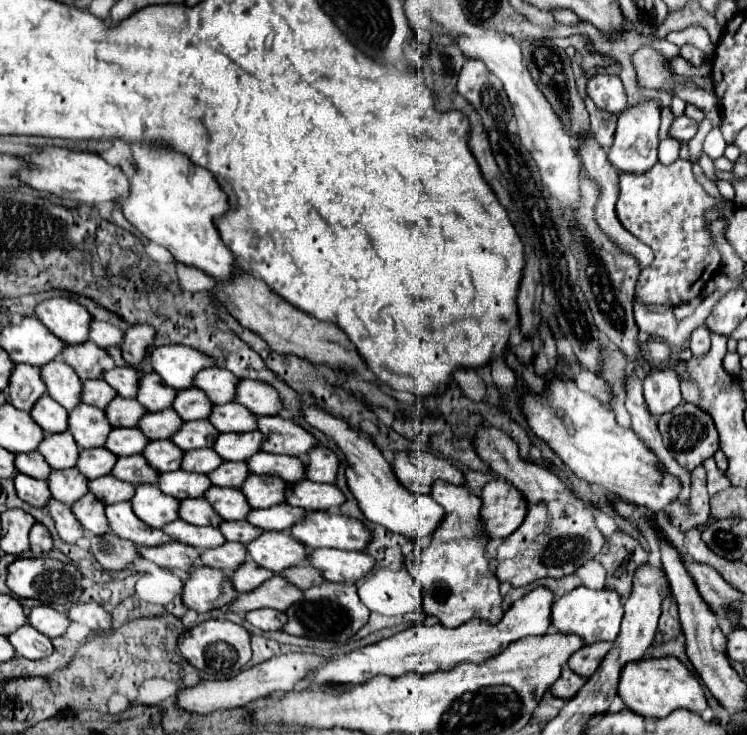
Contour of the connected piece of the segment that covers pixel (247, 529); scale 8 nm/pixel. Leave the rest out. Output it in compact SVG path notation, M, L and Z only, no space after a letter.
M240 520L240 522L222 522L220 524L220 530L222 534L228 538L228 540L236 540L236 542L242 542L242 544L248 544L252 540L256 540L262 530L254 524L250 524L248 520Z

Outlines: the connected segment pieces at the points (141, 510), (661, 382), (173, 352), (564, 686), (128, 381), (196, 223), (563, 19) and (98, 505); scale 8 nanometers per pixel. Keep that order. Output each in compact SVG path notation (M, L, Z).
M154 484L136 486L136 494L132 498L132 508L138 518L142 518L152 528L162 528L174 520L178 520L180 500L164 494Z
M654 370L644 380L644 398L652 414L662 416L676 408L682 402L680 396L680 382L674 374L674 370Z
M160 346L152 352L152 366L154 372L162 376L162 380L180 390L180 388L192 388L194 378L200 370L216 366L212 356L204 356L204 352L190 348L190 346Z
M564 666L562 676L552 684L550 690L552 690L552 694L558 696L558 698L566 698L566 700L570 700L572 696L576 696L576 692L582 688L584 682L586 682L584 676L576 674L576 672L572 672L568 666Z
M132 366L126 368L114 368L108 370L104 374L104 380L118 392L118 396L122 398L134 398L136 390L138 390L138 382L140 382L140 372Z
M132 144L136 174L130 178L130 196L120 200L124 216L148 240L164 246L176 262L194 266L218 282L228 282L240 270L236 256L222 242L216 218L228 212L228 196L214 176L192 164L188 156L168 148Z
M557 8L552 12L552 14L556 21L561 24L575 25L580 22L580 19L571 10Z
M86 494L82 500L72 504L72 512L76 514L76 518L92 534L106 534L110 530L104 508L106 506L92 494Z

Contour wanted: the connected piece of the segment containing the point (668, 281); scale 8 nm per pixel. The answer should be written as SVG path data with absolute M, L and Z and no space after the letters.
M682 158L670 166L656 162L652 170L642 174L620 172L618 218L630 234L648 244L654 252L652 264L642 268L636 282L636 300L640 304L684 304L694 300L706 286L696 282L712 280L720 268L720 252L706 228L708 220L704 220L704 210L710 206L718 206L718 202L694 180L692 164Z

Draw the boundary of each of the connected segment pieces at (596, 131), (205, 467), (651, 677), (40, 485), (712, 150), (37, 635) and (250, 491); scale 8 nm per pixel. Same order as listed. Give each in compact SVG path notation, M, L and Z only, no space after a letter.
M586 98L586 110L590 114L590 124L592 124L592 136L596 138L596 142L608 150L612 146L612 140L614 140L614 128L616 128L616 116L606 112L606 110L600 110L596 108L596 104Z
M202 448L202 450L190 450L184 454L182 468L188 472L198 472L198 474L208 474L216 470L224 460L212 450L212 448Z
M676 656L650 658L650 660L638 660L638 662L626 664L620 676L618 696L628 704L632 712L640 716L650 716L650 718L664 718L678 708L700 714L708 706L702 684Z
M18 474L18 476L14 478L14 486L16 486L18 496L20 496L24 502L28 502L30 506L36 506L36 508L40 508L40 510L44 510L44 508L48 506L48 500L52 498L46 480L36 480L36 478L32 478L32 476Z
M712 128L704 140L703 147L703 152L706 152L710 158L720 158L726 148L726 140L722 138L722 132L718 128Z
M24 624L16 632L12 632L8 636L8 640L16 648L18 656L24 656L24 658L30 658L30 660L40 660L40 658L46 658L54 652L50 638L42 632L38 632L36 628L32 628L30 624Z
M252 474L240 488L252 508L270 508L286 502L288 484L276 476Z

